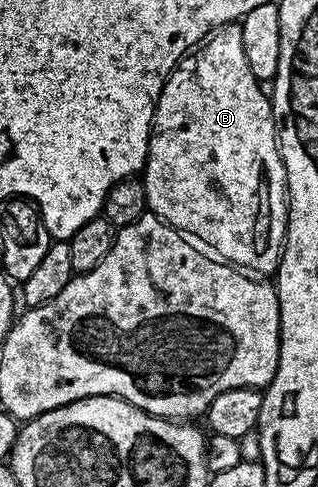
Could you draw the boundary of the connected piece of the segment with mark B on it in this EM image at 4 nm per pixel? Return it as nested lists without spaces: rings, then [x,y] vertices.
[[[230,22],[227,26],[221,26],[194,53],[184,57],[167,77],[159,103],[155,105],[155,117],[151,120],[151,139],[147,145],[147,165],[141,174],[147,197],[147,210],[150,213],[156,218],[163,219],[168,226],[174,226],[176,230],[190,236],[196,243],[204,247],[212,246],[207,248],[214,251],[222,261],[255,276],[274,275],[283,255],[283,241],[287,239],[287,223],[283,221],[283,169],[279,158],[275,158],[275,142],[271,130],[273,115],[275,114],[271,110],[270,97],[265,93],[259,79],[253,76],[253,72],[249,72],[249,60],[245,60],[245,47],[241,41],[239,22]]]

